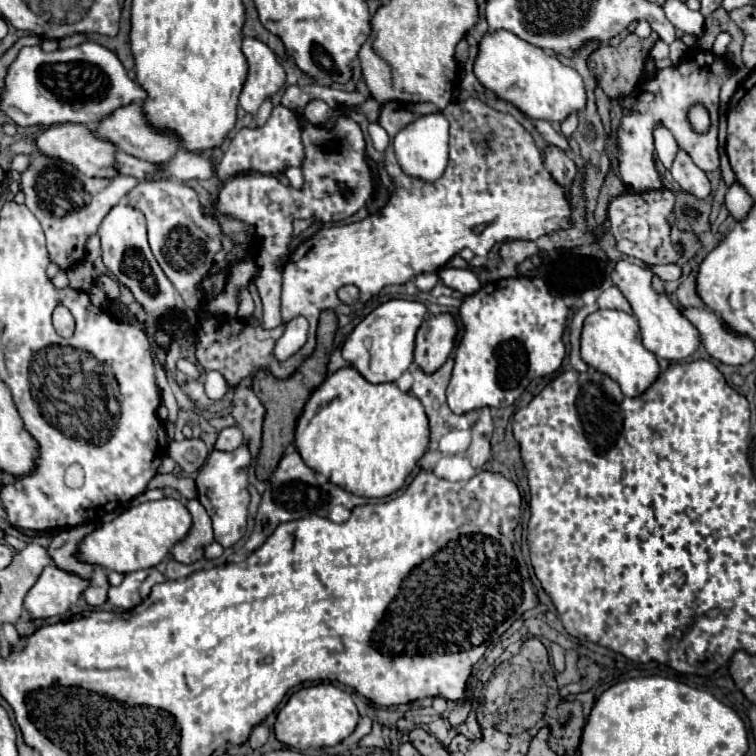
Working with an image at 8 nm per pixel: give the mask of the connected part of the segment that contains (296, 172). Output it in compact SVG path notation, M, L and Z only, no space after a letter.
M288 167L283 174L286 176L291 186L293 186L294 188L299 189L303 186L304 180L303 180L302 171L300 168Z

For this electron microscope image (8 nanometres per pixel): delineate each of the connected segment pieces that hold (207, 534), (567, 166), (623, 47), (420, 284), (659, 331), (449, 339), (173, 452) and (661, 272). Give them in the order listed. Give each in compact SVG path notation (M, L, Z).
M197 499L185 501L185 507L189 509L193 523L189 533L179 543L173 545L171 553L179 563L193 563L203 559L203 549L209 543L213 543L213 527L211 527L211 517Z
M547 145L543 151L543 161L545 161L545 167L549 169L549 173L555 177L555 181L559 181L561 185L567 185L567 187L569 187L569 183L573 183L577 167L563 149L559 149L555 145Z
M631 33L619 45L599 47L587 57L587 65L593 71L593 75L597 79L597 85L609 95L609 99L619 99L619 97L631 95L637 89L643 67L645 67L645 61L647 61L649 51L655 45L655 41L659 41L657 33L651 33L647 39L639 39L635 33Z
M423 273L423 275L417 275L413 281L415 281L415 285L417 285L417 289L419 289L419 291L429 293L429 291L437 285L439 275L437 275L437 273Z
M617 261L611 271L613 285L623 293L623 297L629 301L635 319L641 327L641 339L645 349L649 349L655 357L667 359L667 361L681 361L693 355L697 345L701 343L697 329L687 321L687 317L681 313L681 309L667 297L653 289L651 279L653 275L639 265L633 265L629 261Z
M449 313L429 317L417 331L415 363L425 373L435 373L455 347L457 325Z
M183 439L169 443L169 455L185 473L193 473L205 463L209 451L201 439Z
M649 265L649 269L663 281L677 281L681 277L679 265Z

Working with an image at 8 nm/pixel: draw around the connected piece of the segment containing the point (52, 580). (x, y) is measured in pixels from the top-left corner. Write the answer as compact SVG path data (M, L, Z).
M55 565L43 569L37 583L29 589L23 609L29 619L47 619L63 615L85 591L85 581L71 573L61 573Z

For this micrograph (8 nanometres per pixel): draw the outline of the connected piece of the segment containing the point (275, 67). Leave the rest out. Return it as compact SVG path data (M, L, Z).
M245 37L243 39L243 53L247 57L247 63L249 63L249 73L247 73L247 81L243 85L243 91L239 95L239 105L251 113L251 115L257 115L257 109L259 105L267 99L267 97L273 97L285 83L285 71L283 67L279 65L275 53L259 39L253 39L253 37Z

